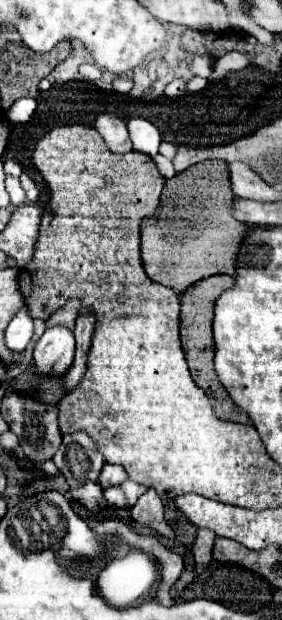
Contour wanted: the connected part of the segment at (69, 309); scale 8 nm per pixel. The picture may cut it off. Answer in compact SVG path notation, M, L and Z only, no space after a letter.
M68 299L68 303L66 303L62 309L58 309L56 313L50 315L50 319L46 321L46 325L48 325L48 327L54 327L54 325L66 325L66 327L74 329L74 321L76 321L78 309L80 309L78 305L80 305L80 303L74 303L74 299L72 299L72 301Z

